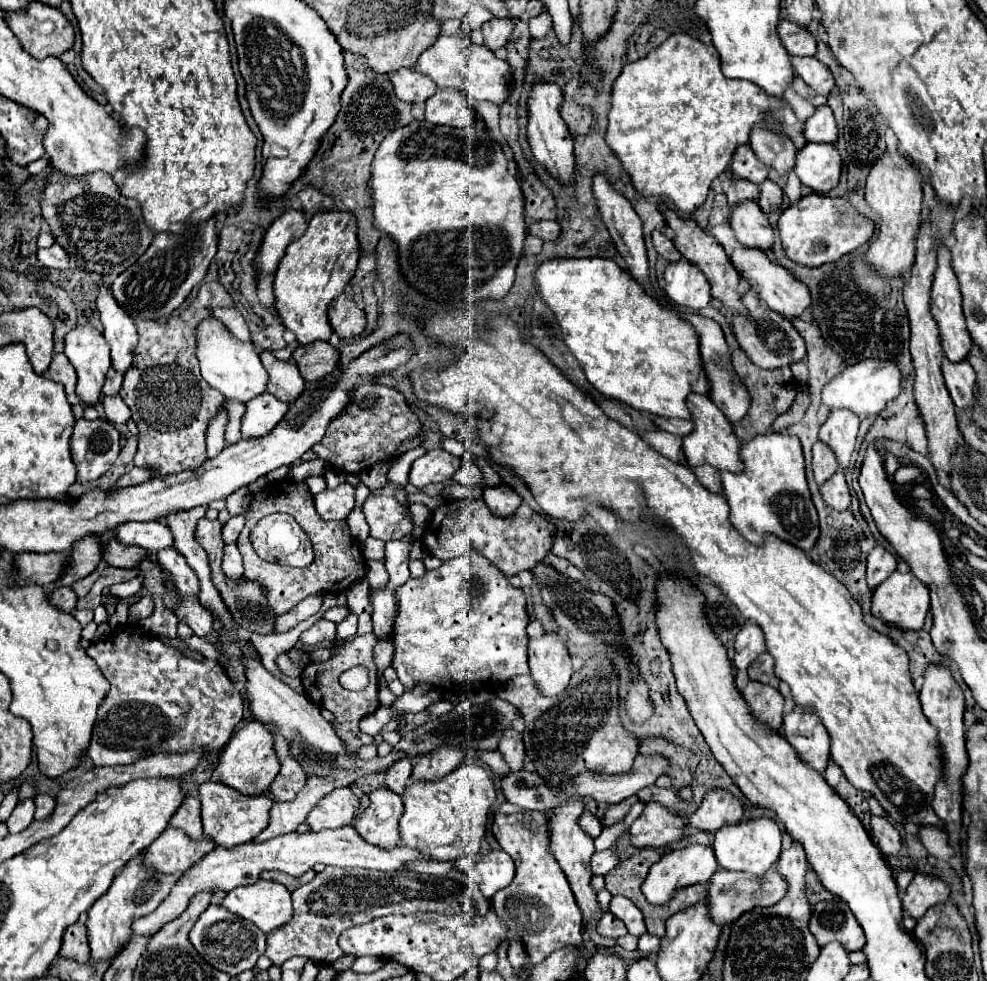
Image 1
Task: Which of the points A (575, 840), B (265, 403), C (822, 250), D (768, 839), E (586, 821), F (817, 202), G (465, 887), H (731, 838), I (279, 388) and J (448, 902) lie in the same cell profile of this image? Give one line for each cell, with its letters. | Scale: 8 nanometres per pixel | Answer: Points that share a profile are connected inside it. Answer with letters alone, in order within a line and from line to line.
A
B
C F
D H
E
G J
I

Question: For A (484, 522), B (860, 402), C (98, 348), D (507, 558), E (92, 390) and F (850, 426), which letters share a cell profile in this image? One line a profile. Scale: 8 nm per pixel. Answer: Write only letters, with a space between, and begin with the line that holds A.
A D
B
C E
F

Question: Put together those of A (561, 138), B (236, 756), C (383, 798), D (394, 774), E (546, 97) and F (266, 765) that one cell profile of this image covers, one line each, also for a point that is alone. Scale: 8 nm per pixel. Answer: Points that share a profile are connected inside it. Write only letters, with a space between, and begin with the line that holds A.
A E
B F
C
D

